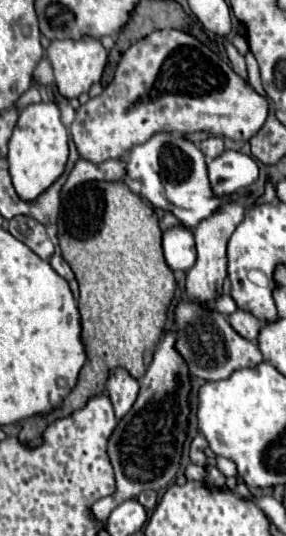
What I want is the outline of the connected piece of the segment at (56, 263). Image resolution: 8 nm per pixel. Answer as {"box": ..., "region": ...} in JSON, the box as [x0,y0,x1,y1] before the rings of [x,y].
{"box":[51,249,73,281],"region":[[[57,249],[55,253],[53,253],[53,257],[51,257],[51,267],[63,277],[63,279],[67,279],[67,281],[71,281],[73,279],[73,271],[71,271],[71,267],[63,261],[63,257],[61,257],[61,251]]]}

